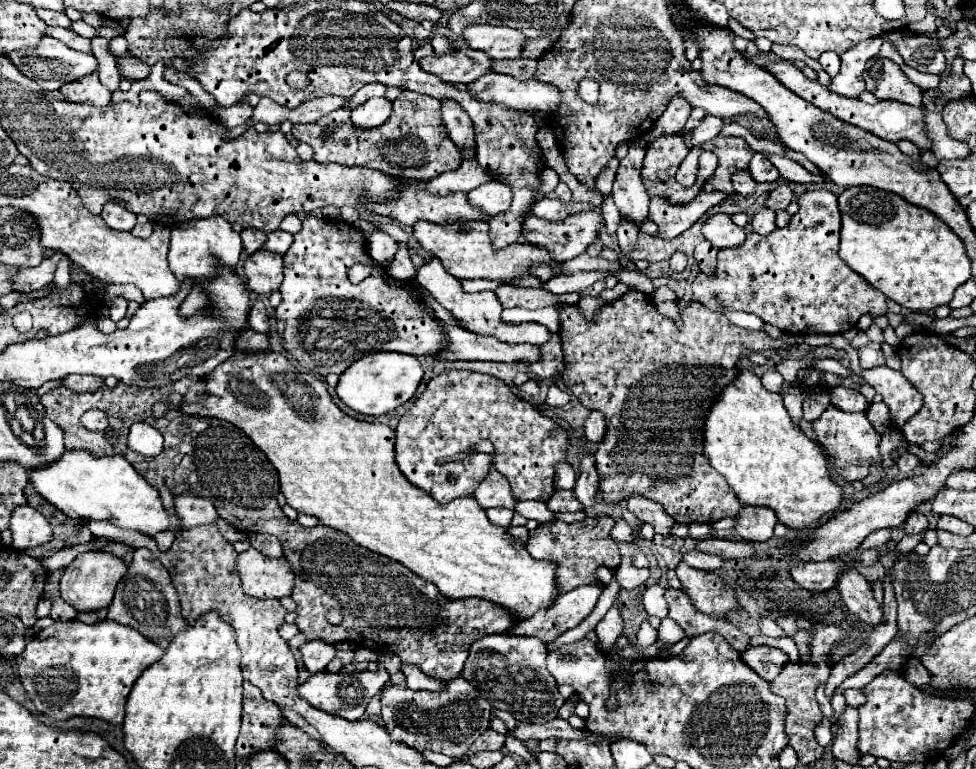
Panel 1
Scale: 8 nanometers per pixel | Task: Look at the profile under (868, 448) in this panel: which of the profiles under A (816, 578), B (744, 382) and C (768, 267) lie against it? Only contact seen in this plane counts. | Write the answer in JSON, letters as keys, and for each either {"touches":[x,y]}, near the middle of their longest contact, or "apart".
{"A":"apart","B":{"touches":[824,452]},"C":"apart"}

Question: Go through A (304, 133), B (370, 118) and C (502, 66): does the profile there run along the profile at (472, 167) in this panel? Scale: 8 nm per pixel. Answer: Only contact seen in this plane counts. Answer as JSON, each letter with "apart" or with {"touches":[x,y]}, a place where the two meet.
{"A":{"touches":[445,171]},"B":"apart","C":"apart"}

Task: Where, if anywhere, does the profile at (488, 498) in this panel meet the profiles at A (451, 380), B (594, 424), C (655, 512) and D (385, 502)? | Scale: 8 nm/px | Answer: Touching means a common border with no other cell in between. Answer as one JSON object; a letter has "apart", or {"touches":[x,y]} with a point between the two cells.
{"A":{"touches":[503,476]},"B":"apart","C":"apart","D":{"touches":[478,503]}}

